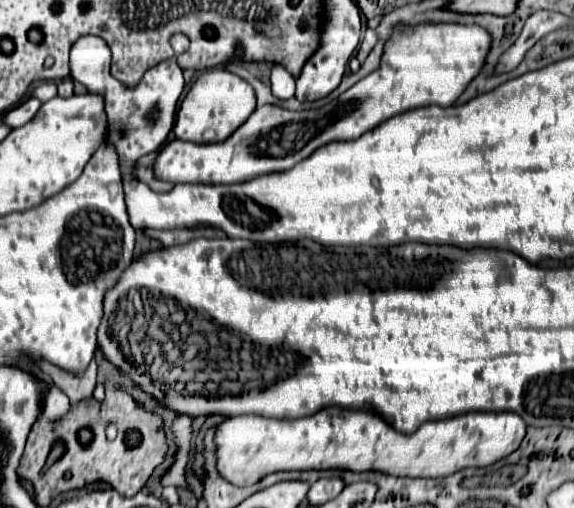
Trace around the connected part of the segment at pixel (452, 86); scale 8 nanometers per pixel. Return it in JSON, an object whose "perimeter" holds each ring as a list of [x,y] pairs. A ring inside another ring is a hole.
{"perimeter":[[[421,25],[413,31],[403,29],[403,33],[395,33],[387,45],[381,59],[381,67],[355,83],[351,89],[341,93],[335,101],[327,103],[321,109],[313,111],[287,111],[275,105],[263,105],[251,113],[251,117],[223,143],[213,145],[195,145],[187,141],[171,141],[165,145],[163,153],[159,153],[155,161],[155,177],[169,183],[241,183],[247,179],[255,179],[259,175],[287,171],[295,163],[309,157],[315,149],[333,143],[333,141],[351,141],[361,137],[363,133],[375,129],[383,121],[405,113],[409,109],[439,105],[449,107],[457,101],[469,81],[481,71],[487,51],[491,45],[491,37],[485,29],[477,25]]]}

